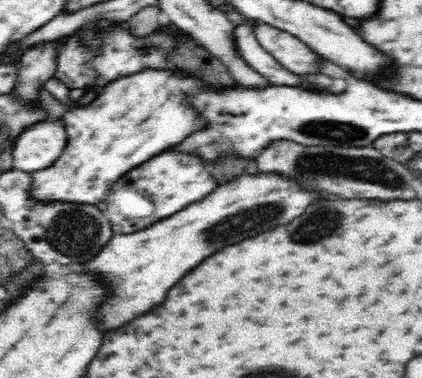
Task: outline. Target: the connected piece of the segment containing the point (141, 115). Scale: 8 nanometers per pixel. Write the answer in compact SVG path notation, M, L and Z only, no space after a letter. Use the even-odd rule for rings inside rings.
M141 70L129 76L115 78L105 84L103 92L87 106L81 106L71 99L70 88L58 78L49 78L44 82L46 88L64 106L64 113L61 116L65 130L67 130L67 146L61 153L59 160L56 160L51 168L41 170L39 174L33 174L33 190L31 195L39 202L73 202L79 204L95 205L97 202L105 201L105 196L111 190L111 186L129 170L137 168L139 164L147 162L149 158L161 154L169 146L179 144L197 128L203 128L205 122L197 114L193 114L193 106L189 104L191 94L205 90L205 82L195 80L193 76L181 76L173 70Z

